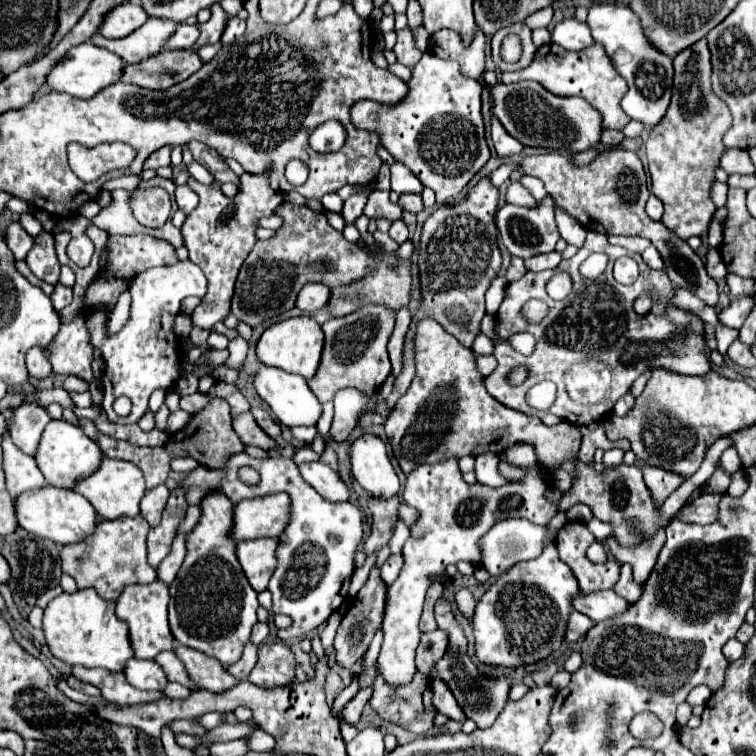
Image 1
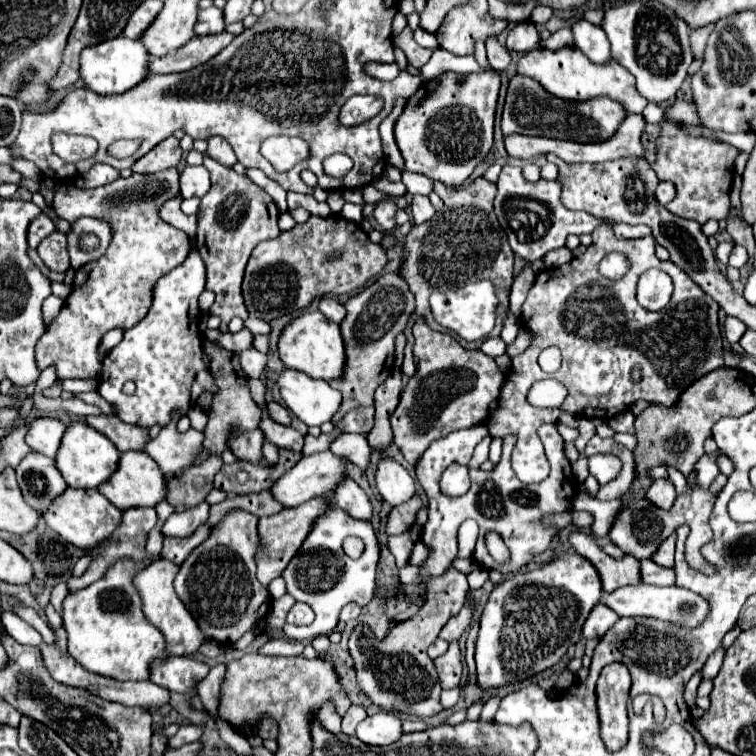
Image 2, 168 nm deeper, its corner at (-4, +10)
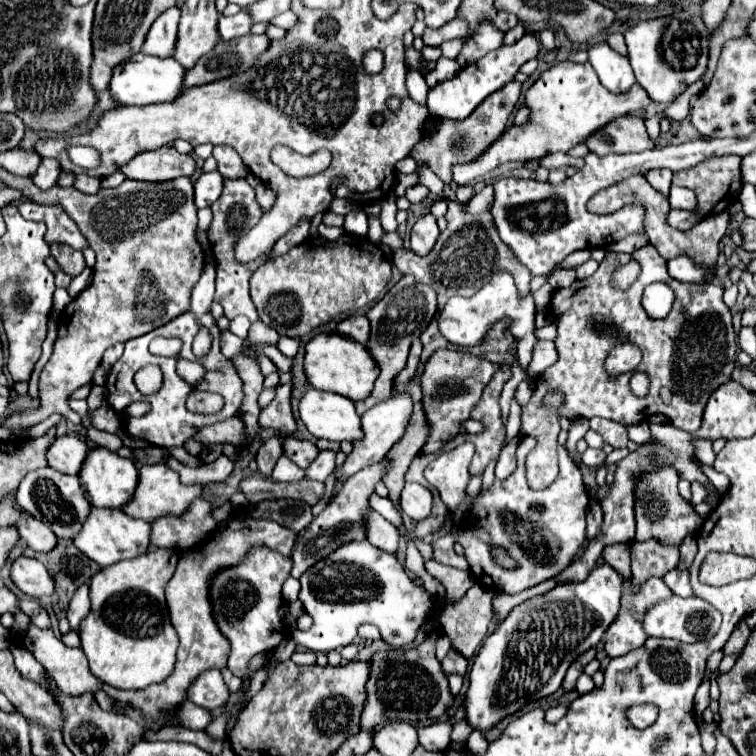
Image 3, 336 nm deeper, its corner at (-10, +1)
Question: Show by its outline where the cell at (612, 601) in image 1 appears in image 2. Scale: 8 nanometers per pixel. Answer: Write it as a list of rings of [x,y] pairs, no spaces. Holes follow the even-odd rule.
[[[642,583],[616,589],[614,593],[602,593],[602,603],[610,605],[610,609],[618,613],[618,617],[658,617],[662,621],[672,621],[684,627],[696,627],[698,623],[704,621],[708,613],[708,603],[700,595],[688,589],[654,587],[654,585],[642,585]]]

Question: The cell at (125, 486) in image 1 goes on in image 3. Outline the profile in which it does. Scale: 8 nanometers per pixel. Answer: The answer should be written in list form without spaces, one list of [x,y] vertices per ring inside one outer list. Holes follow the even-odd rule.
[[[166,464],[142,466],[138,488],[136,488],[132,500],[122,510],[132,518],[142,518],[142,520],[148,520],[148,522],[154,522],[162,516],[182,516],[188,510],[188,506],[192,504],[192,500],[200,498],[202,492],[204,492],[202,484],[194,484],[194,486],[182,484],[178,472],[168,468]]]

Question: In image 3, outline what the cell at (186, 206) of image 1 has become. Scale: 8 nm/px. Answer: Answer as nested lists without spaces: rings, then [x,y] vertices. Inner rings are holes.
[[[218,170],[216,172],[204,172],[194,184],[196,206],[198,208],[212,206],[222,194],[222,184],[224,184],[224,176]]]

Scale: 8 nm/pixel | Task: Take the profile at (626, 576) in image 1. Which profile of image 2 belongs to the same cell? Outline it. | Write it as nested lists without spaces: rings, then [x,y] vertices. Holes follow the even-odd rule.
[[[652,559],[640,561],[642,569],[642,583],[648,585],[674,585],[674,571],[656,565]]]

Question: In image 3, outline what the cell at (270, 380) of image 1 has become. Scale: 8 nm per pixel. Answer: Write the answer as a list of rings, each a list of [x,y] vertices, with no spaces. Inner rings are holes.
[[[308,388],[300,400],[300,418],[316,438],[356,442],[364,436],[354,402],[340,394]]]

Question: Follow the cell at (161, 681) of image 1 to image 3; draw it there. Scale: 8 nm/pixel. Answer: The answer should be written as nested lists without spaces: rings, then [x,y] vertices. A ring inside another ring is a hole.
[[[206,670],[192,682],[188,690],[188,700],[208,710],[216,710],[224,706],[228,698],[230,698],[230,690],[222,680],[220,670]]]

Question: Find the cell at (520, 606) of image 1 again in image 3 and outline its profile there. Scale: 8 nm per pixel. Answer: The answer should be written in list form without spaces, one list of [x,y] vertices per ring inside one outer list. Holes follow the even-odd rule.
[[[600,564],[596,566],[590,576],[584,582],[578,584],[562,584],[554,590],[530,598],[528,602],[516,606],[508,618],[498,624],[498,628],[482,642],[476,660],[470,670],[470,686],[466,690],[464,698],[464,710],[466,710],[466,722],[472,730],[488,732],[492,730],[502,718],[518,712],[524,704],[552,696],[568,670],[568,666],[588,648],[596,646],[608,626],[614,622],[618,610],[620,610],[620,596],[622,596],[622,578],[620,574],[608,566]]]

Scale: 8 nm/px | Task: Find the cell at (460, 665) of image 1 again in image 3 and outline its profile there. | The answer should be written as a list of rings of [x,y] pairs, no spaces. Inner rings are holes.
[[[460,720],[460,722],[456,722],[456,724],[452,726],[452,732],[450,732],[450,738],[452,738],[452,740],[462,740],[462,742],[466,742],[468,736],[470,736],[470,726],[468,726],[464,720]]]

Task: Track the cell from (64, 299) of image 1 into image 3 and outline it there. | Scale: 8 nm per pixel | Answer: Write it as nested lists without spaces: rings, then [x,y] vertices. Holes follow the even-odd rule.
[[[58,288],[56,292],[54,292],[54,310],[58,310],[58,312],[62,312],[68,304],[70,304],[70,296],[68,296],[68,292],[64,290],[64,288]]]

